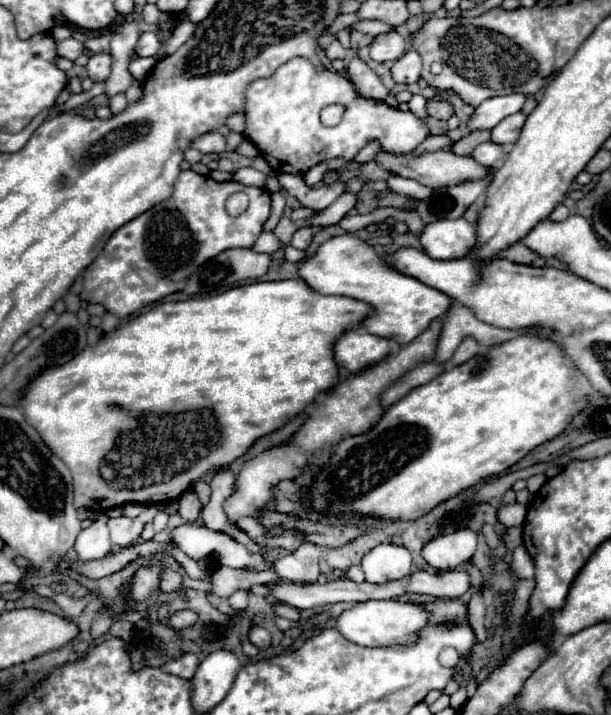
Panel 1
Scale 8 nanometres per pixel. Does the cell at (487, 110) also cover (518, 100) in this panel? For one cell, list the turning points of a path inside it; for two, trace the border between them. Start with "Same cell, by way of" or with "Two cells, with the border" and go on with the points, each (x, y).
Same cell, by way of (502, 101)

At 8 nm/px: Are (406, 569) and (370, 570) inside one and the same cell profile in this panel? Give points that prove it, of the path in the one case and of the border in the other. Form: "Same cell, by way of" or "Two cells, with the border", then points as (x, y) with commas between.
Same cell, by way of (388, 563)

